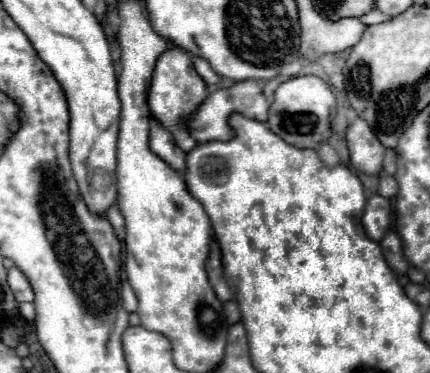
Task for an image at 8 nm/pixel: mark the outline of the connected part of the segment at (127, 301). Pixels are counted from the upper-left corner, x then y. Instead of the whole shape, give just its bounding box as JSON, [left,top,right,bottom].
[122,280,138,312]

